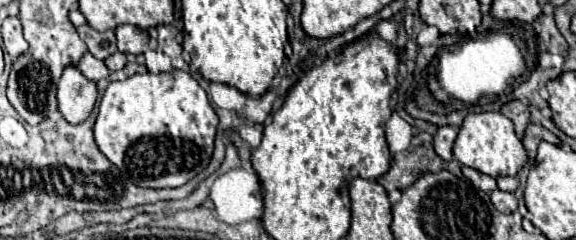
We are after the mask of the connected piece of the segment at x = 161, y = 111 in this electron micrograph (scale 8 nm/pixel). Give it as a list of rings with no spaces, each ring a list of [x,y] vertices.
[[[172,69],[168,73],[136,73],[124,81],[114,81],[102,95],[98,117],[94,123],[94,139],[98,149],[138,187],[164,189],[180,187],[198,173],[202,173],[212,157],[214,135],[218,117],[208,101],[206,91],[196,83],[196,79],[186,73]]]

